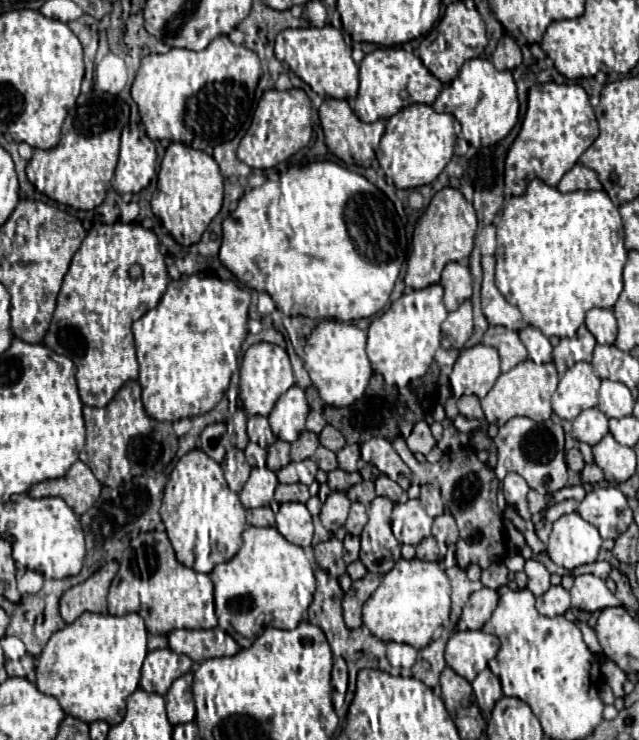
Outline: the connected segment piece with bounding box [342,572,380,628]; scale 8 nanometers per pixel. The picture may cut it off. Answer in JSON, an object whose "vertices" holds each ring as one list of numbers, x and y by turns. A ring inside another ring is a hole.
{"vertices":[[368,572,362,580,352,582,352,588,344,594,342,600,342,612,344,612,344,622,348,628,360,628,362,626,362,606,370,598,370,594,378,588,380,576]]}

